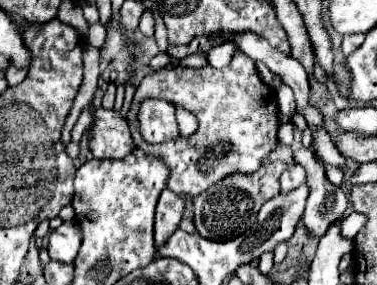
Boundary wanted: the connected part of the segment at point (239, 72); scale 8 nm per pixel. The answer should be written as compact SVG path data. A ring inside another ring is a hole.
M237 51L233 61L223 67L203 67L203 69L189 69L189 67L167 67L143 77L141 85L135 91L130 110L126 119L130 127L135 145L149 155L155 155L167 165L167 159L181 155L181 161L173 159L175 165L169 167L171 175L167 179L167 189L177 195L195 197L207 191L213 183L221 181L233 173L255 173L265 157L269 157L279 141L279 109L275 101L275 91L267 83L261 81L255 61L245 53ZM145 99L165 99L173 105L179 105L193 113L199 121L199 127L189 137L165 141L161 145L151 145L146 142L139 129L137 115L139 107Z

